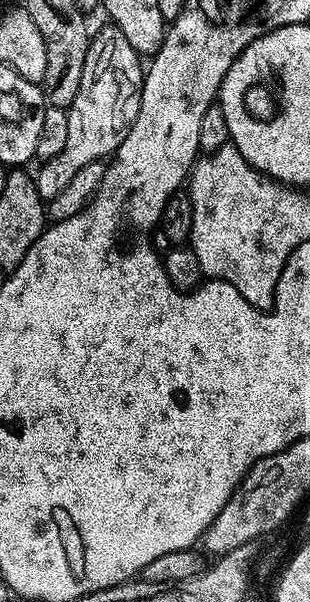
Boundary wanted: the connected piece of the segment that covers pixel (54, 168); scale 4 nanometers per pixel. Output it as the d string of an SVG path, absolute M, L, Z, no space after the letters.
M112 22L105 23L105 28L100 33L93 35L88 41L88 53L86 54L86 66L82 66L82 82L78 86L78 94L74 94L74 102L67 108L68 121L70 122L70 134L66 138L66 150L54 158L43 161L39 165L40 169L35 169L34 179L38 186L40 199L47 202L54 198L68 183L82 170L82 166L90 166L103 161L103 156L111 157L118 150L122 138L130 130L130 126L138 118L140 109L140 95L144 85L145 69L140 68L142 57L139 52L126 42L126 34L117 28Z

